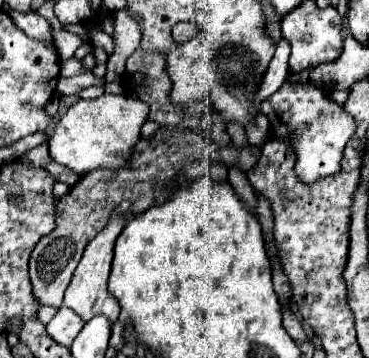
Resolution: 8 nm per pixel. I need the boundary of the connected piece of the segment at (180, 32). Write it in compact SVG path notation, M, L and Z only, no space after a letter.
M185 21L185 23L177 23L173 27L173 39L175 39L175 43L185 43L185 41L193 39L197 33L199 33L199 27L195 23L187 23Z

